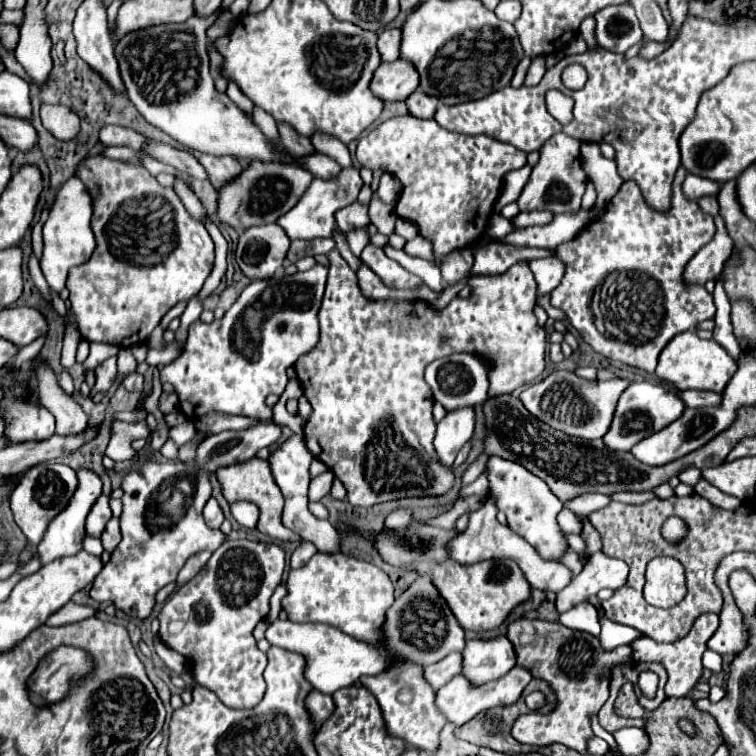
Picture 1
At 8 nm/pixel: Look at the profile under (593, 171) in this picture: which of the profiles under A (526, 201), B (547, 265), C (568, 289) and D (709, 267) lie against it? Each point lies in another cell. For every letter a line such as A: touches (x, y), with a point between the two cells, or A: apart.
A: touches (581, 162)
B: apart
C: touches (615, 194)
D: apart

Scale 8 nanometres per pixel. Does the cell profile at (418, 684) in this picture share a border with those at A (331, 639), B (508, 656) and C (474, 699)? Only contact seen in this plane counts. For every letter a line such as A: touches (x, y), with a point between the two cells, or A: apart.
A: touches (392, 668)
B: apart
C: touches (439, 708)

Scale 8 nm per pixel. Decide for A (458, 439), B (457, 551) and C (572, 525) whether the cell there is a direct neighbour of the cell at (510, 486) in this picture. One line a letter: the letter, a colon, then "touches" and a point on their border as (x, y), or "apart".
A: apart
B: touches (531, 545)
C: touches (559, 522)

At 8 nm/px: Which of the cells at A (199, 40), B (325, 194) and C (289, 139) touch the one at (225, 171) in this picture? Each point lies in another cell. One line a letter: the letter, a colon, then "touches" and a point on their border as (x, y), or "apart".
A: touches (223, 156)
B: apart
C: apart

